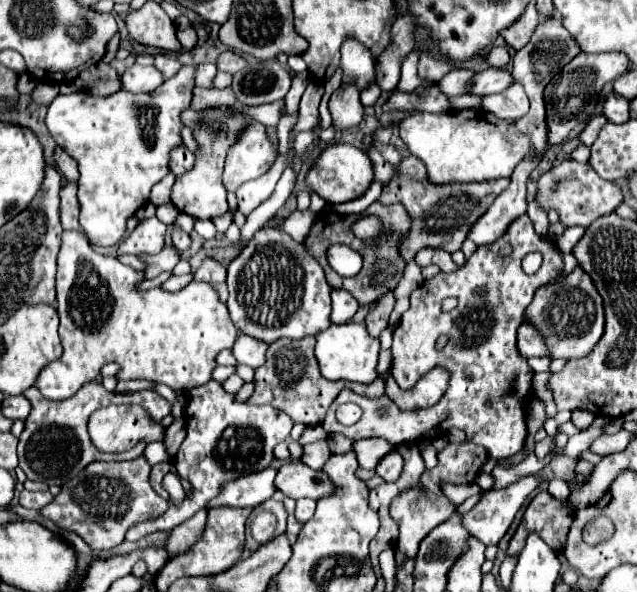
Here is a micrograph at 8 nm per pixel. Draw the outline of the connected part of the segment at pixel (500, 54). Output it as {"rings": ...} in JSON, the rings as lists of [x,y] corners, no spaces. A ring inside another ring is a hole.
{"rings":[[[495,47],[495,49],[491,49],[487,55],[483,55],[481,59],[483,59],[489,67],[505,67],[505,65],[511,61],[509,51],[507,51],[505,47]]]}

